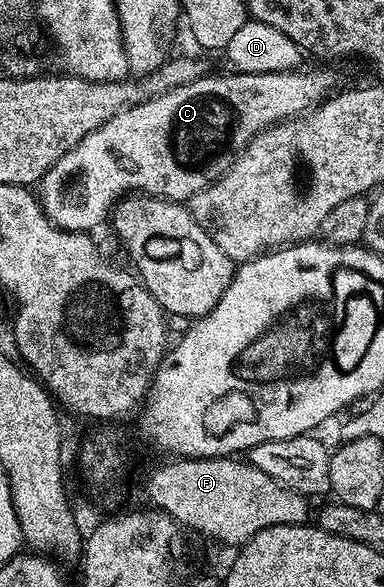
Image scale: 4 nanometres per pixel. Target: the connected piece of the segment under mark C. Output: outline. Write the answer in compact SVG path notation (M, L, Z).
M295 69L276 72L250 72L232 75L205 74L190 85L154 95L142 103L126 108L106 125L94 129L70 153L45 173L38 184L40 206L55 227L64 231L95 232L100 222L111 216L115 206L129 193L155 195L169 201L188 201L230 169L244 146L265 127L295 119L324 102L337 90L336 75L332 71L304 71Z

